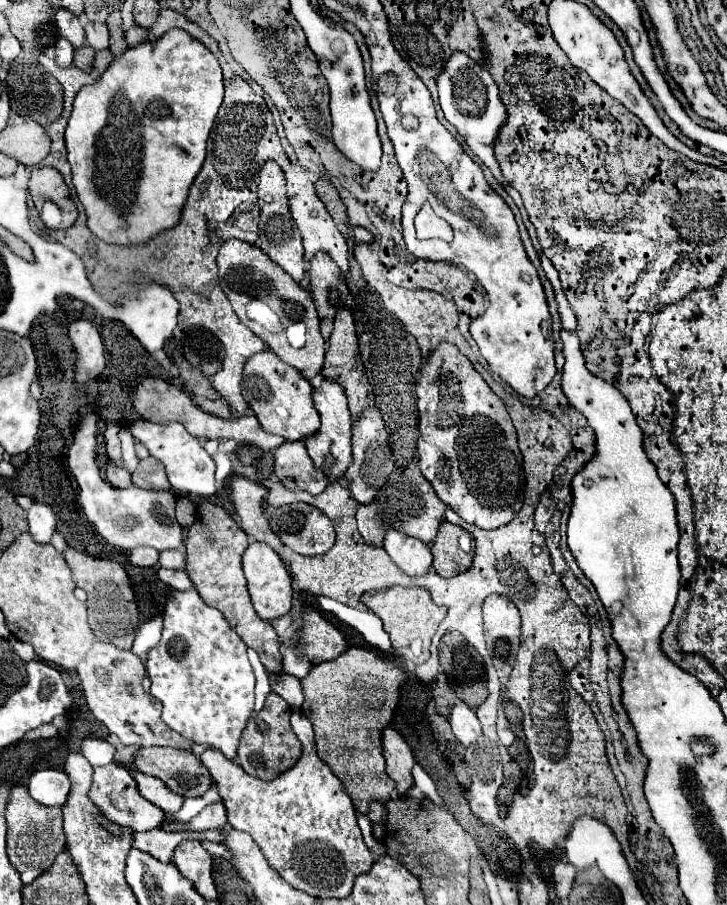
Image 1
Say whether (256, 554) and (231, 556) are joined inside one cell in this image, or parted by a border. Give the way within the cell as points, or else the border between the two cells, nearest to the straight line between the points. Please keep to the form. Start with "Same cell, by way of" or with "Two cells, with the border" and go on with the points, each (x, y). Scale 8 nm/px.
Two cells, with the border (251, 541), (242, 558), (248, 592), (256, 614), (261, 619), (270, 621)

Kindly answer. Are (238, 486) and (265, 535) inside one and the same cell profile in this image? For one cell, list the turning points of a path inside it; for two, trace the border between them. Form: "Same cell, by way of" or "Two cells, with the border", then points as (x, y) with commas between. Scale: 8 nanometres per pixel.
Same cell, by way of (252, 510)

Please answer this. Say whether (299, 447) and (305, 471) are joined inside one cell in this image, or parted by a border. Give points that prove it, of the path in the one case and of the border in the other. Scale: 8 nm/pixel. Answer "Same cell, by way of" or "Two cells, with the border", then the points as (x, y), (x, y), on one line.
Same cell, by way of (301, 459)

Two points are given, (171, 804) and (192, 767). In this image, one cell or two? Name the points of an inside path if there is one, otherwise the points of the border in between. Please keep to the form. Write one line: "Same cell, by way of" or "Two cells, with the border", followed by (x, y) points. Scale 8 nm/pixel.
Two cells, with the border (134, 769), (145, 773), (145, 775), (157, 776), (163, 780), (163, 783), (173, 793), (184, 798)

